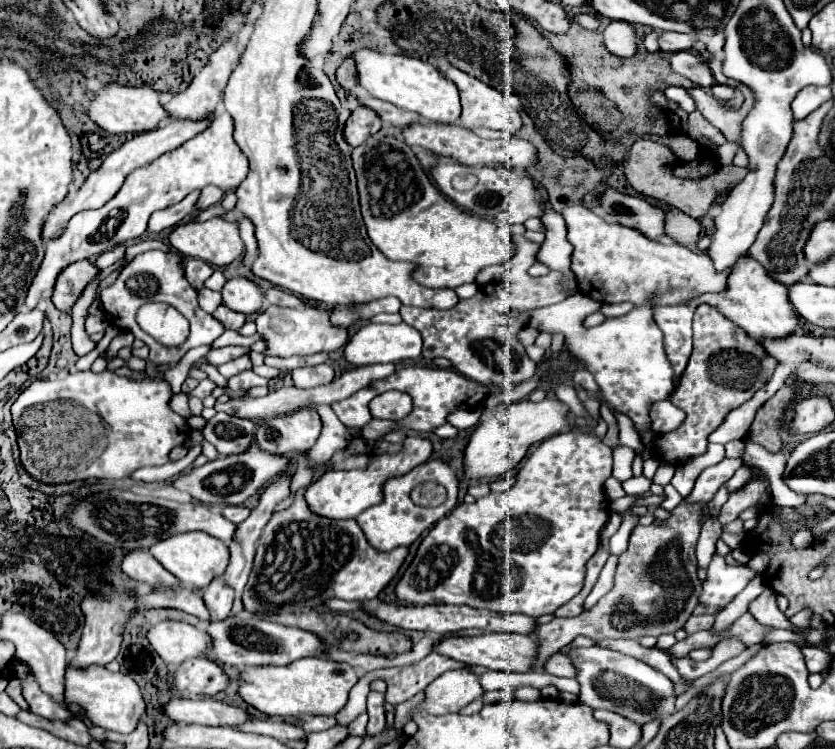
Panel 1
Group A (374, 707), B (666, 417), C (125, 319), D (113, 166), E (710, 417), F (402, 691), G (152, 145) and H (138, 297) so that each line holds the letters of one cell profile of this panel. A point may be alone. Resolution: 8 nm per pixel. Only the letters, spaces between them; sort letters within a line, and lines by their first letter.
A
B
C H
D G
E
F

